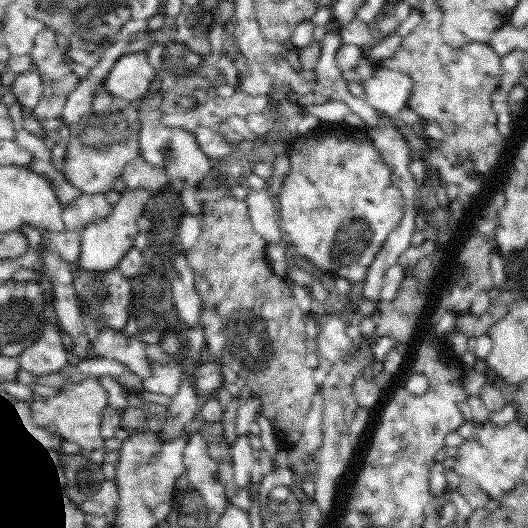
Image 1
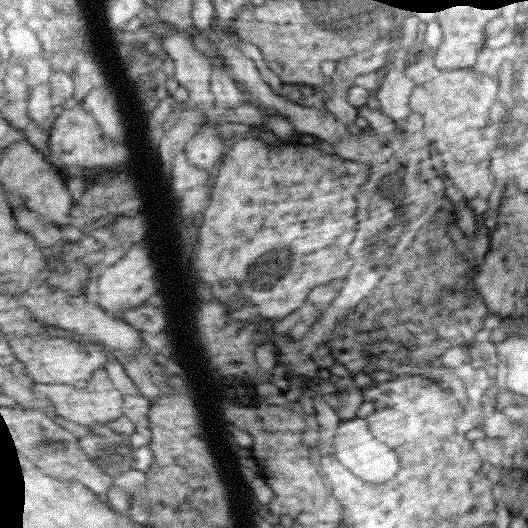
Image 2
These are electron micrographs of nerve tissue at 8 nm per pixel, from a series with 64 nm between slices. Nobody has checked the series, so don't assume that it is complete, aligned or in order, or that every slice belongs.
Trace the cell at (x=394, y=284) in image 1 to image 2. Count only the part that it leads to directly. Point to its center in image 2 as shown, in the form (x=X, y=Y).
(x=300, y=321)

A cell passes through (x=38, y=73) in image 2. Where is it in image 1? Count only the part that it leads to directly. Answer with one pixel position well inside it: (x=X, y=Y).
(x=17, y=64)

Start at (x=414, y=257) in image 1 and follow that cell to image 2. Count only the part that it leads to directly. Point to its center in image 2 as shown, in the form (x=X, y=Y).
(x=323, y=294)

